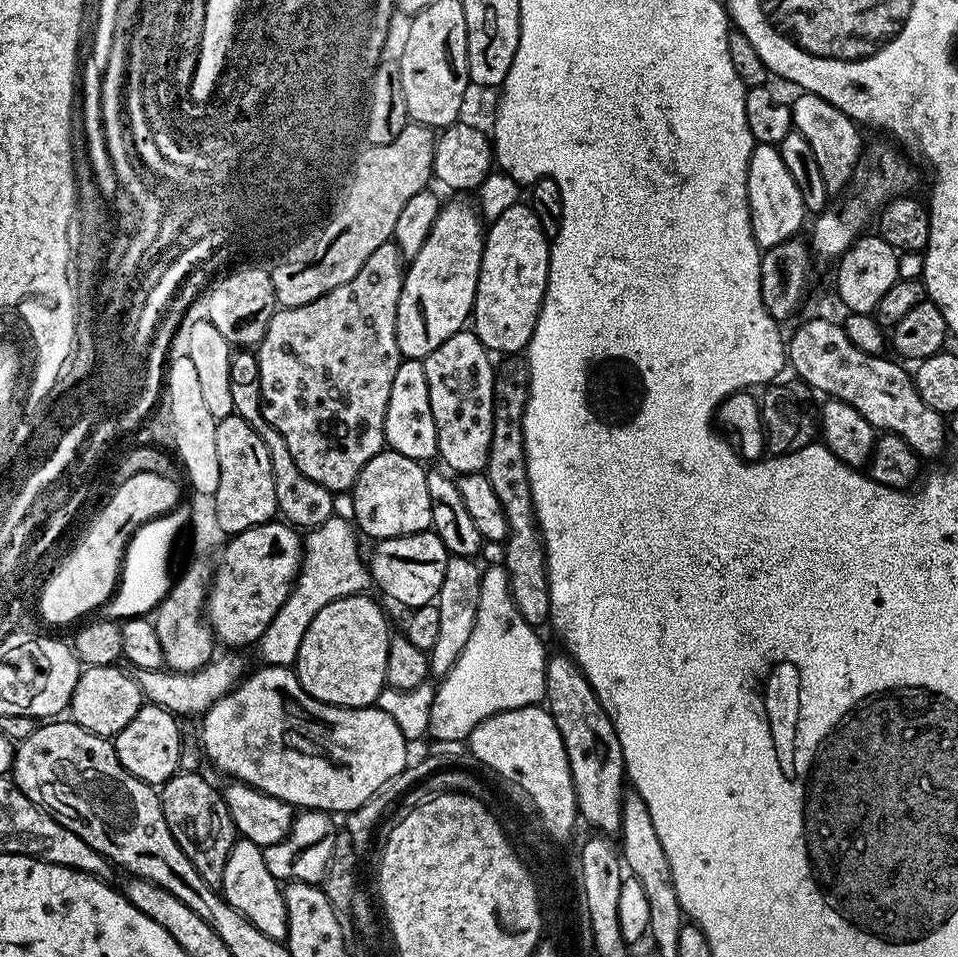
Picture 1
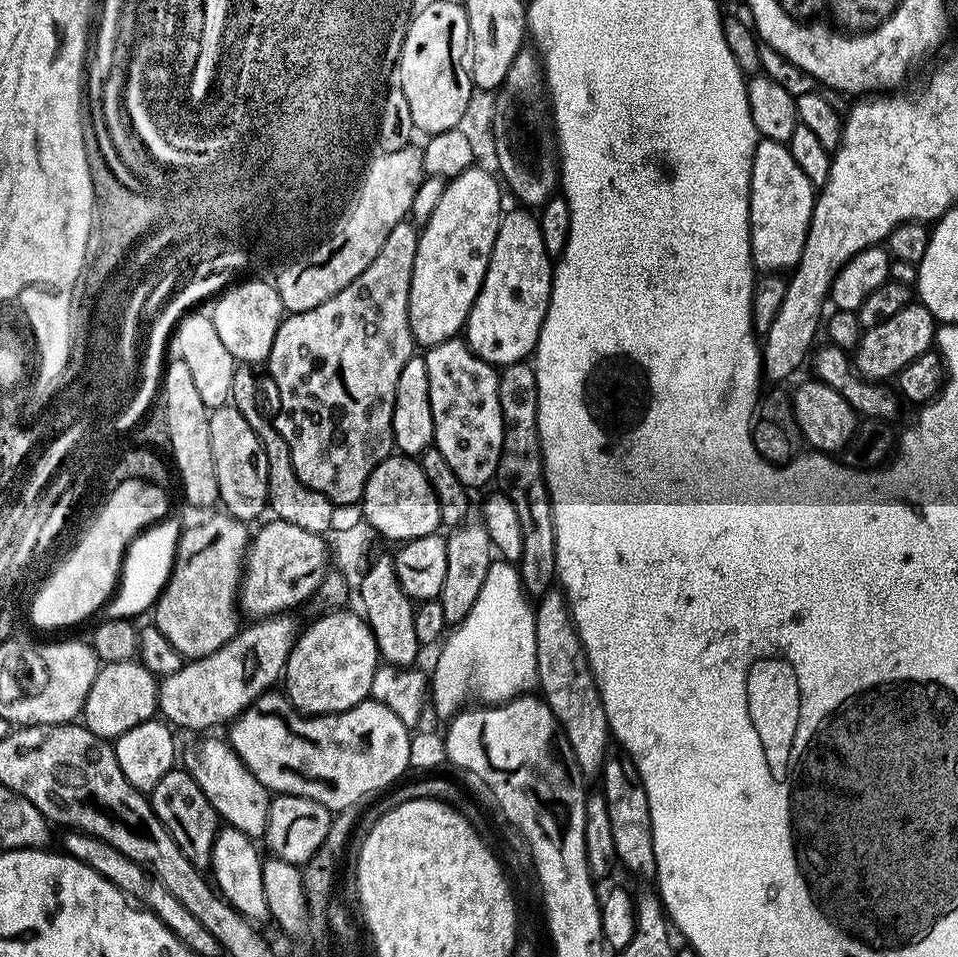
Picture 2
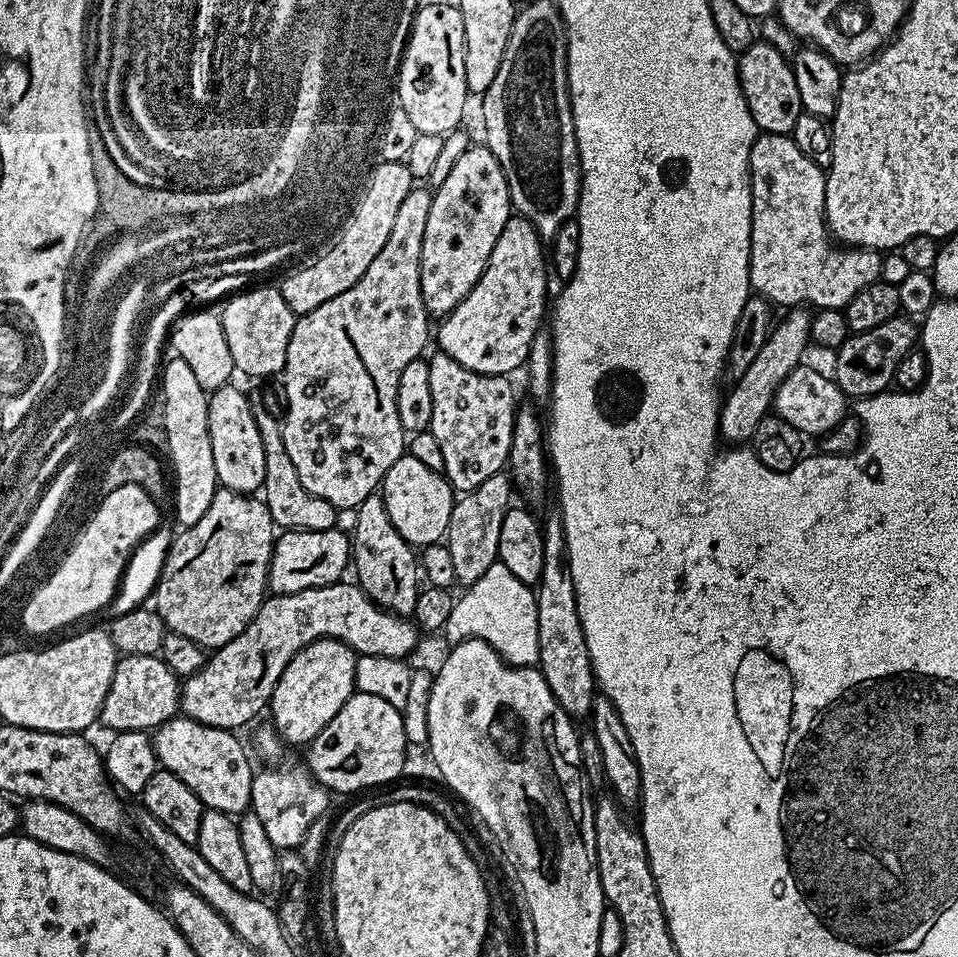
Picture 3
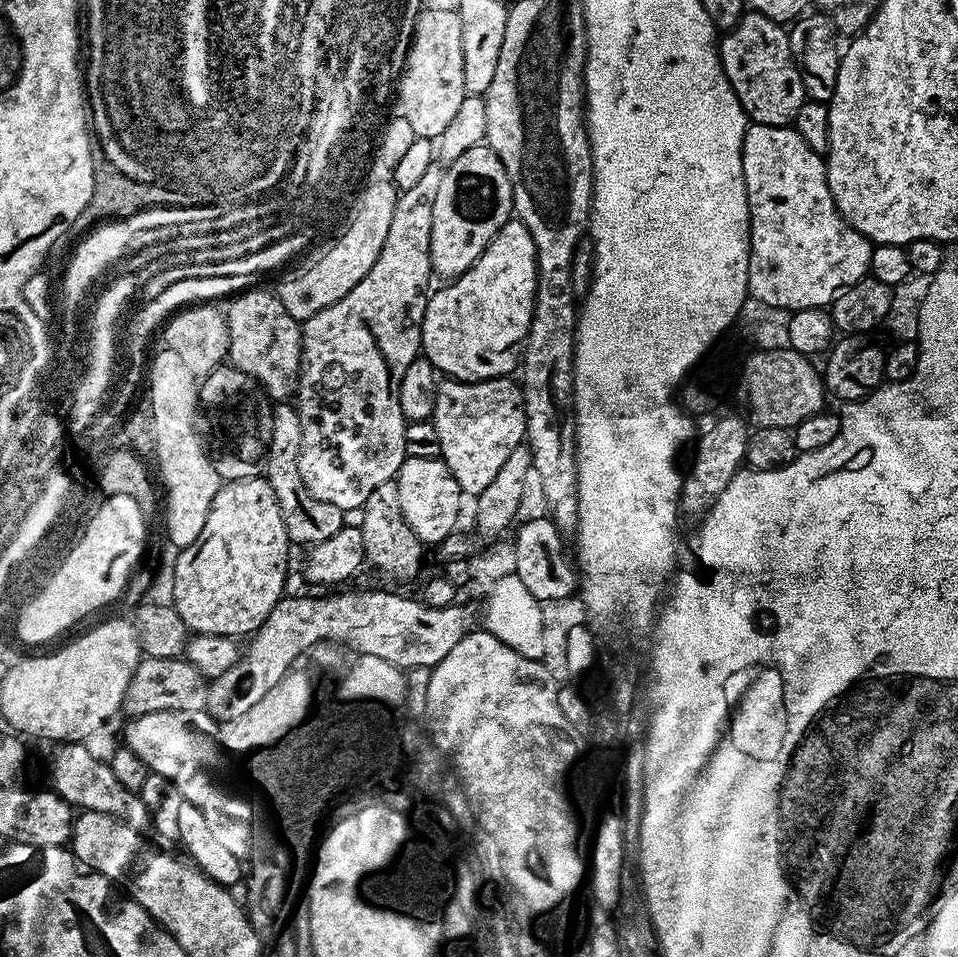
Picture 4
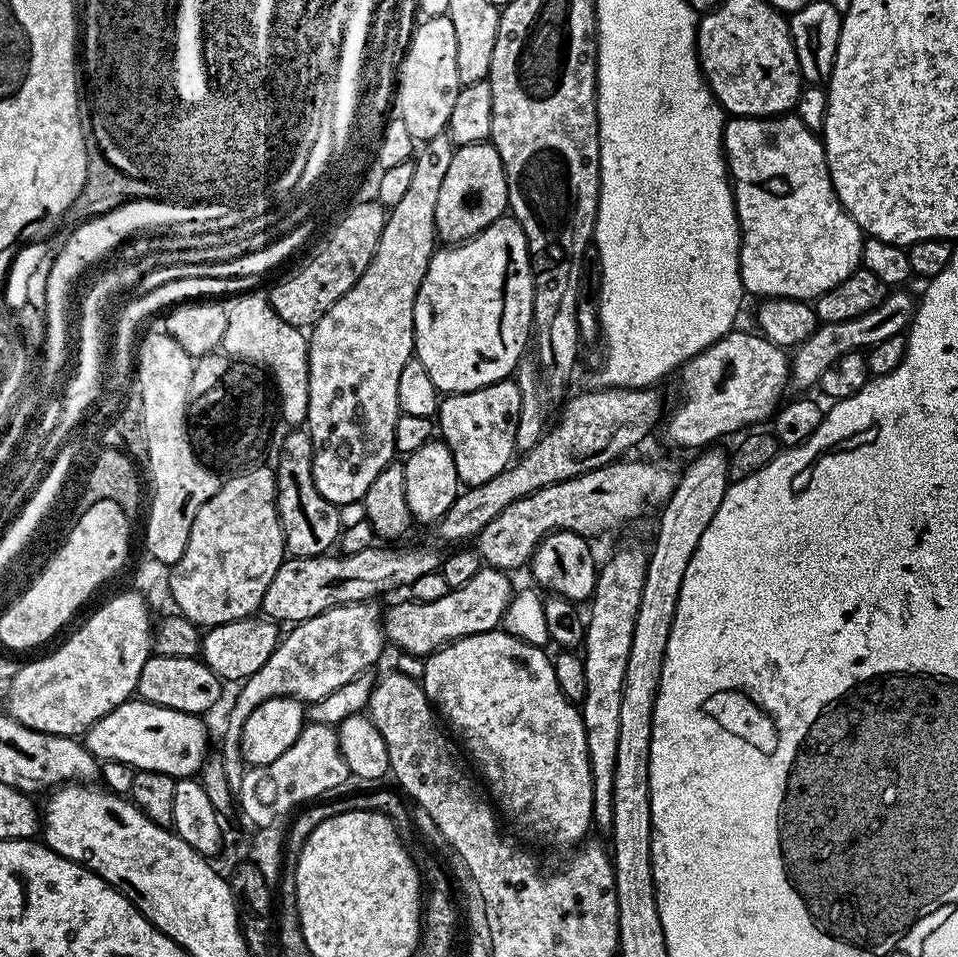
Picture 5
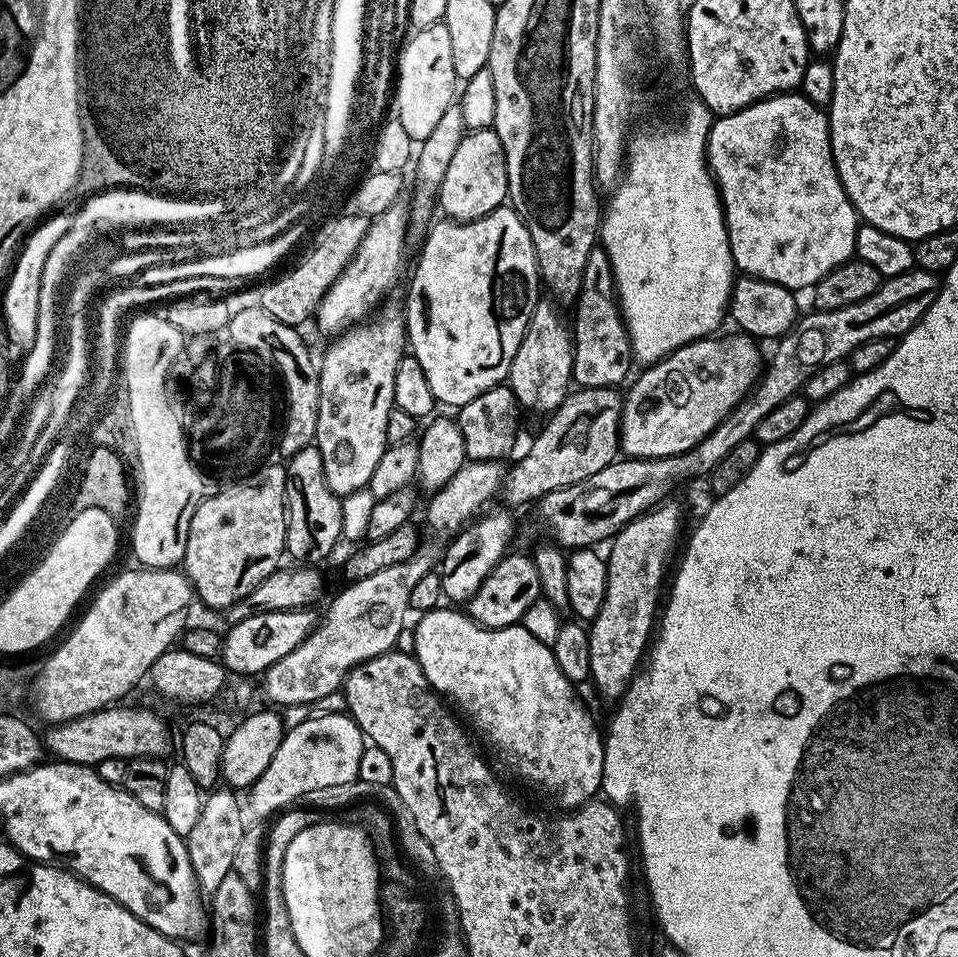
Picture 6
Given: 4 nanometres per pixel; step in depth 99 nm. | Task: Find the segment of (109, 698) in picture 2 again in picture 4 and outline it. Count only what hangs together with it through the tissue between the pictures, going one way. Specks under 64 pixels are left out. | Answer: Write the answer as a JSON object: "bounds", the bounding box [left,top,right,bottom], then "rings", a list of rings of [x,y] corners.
{"bounds":[122,656,209,718],"rings":[[[144,656],[133,672],[130,684],[126,686],[122,712],[128,718],[155,712],[202,712],[208,706],[208,686],[209,681],[202,674],[198,674],[198,670],[194,670],[194,666],[190,666],[186,659]]]}

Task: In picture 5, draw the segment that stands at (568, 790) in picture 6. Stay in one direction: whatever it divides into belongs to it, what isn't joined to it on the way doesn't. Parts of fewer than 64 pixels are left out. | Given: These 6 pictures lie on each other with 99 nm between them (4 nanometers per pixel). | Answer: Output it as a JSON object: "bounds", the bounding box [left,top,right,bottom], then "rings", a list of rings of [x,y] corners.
{"bounds":[422,630,594,846],"rings":[[[505,630],[483,632],[477,636],[463,636],[460,640],[453,640],[452,643],[445,644],[443,648],[436,649],[431,656],[423,661],[422,683],[428,701],[438,709],[439,715],[443,719],[444,716],[448,719],[447,727],[449,729],[452,727],[456,731],[457,738],[464,743],[465,750],[472,755],[472,760],[476,763],[481,778],[488,783],[488,788],[492,791],[491,799],[494,801],[495,807],[501,813],[504,811],[506,815],[513,816],[530,835],[537,836],[538,839],[545,840],[548,844],[576,846],[589,835],[588,827],[593,827],[594,824],[592,819],[594,790],[590,774],[590,758],[586,750],[586,730],[582,726],[579,707],[573,701],[568,700],[566,694],[562,694],[562,690],[558,686],[558,678],[554,678],[553,657],[547,656],[546,652],[543,647],[528,644]]]}

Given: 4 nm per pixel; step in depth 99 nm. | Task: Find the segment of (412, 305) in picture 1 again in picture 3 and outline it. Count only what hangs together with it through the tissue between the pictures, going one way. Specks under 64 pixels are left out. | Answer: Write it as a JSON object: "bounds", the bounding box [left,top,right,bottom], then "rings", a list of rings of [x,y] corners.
{"bounds":[420,146,513,317],"rings":[[[486,146],[469,147],[454,162],[454,170],[450,170],[446,182],[432,192],[420,259],[422,302],[429,317],[448,316],[474,290],[506,222],[513,215],[506,174],[498,166],[498,158]]]}

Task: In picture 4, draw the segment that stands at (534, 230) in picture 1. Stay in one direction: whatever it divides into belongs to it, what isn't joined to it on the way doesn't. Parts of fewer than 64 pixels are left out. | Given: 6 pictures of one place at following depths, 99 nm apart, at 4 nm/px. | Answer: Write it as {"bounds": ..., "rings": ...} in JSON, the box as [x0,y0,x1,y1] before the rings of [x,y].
{"bounds":[420,220,536,380],"rings":[[[507,220],[486,250],[455,280],[445,283],[431,293],[424,311],[420,331],[423,355],[436,368],[437,373],[454,380],[491,380],[493,376],[515,373],[522,356],[522,345],[528,337],[532,321],[532,307],[536,301],[536,247],[530,230],[519,220]]]}

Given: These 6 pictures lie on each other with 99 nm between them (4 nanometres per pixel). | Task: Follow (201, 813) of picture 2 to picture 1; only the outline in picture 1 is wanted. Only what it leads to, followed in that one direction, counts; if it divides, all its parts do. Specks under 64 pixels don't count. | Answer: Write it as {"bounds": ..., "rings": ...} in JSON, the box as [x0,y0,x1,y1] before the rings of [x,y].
{"bounds":[159,771,238,889],"rings":[[[179,771],[170,777],[159,789],[162,814],[166,818],[166,826],[170,826],[170,834],[174,834],[174,842],[190,858],[194,870],[202,874],[202,882],[219,889],[224,883],[226,858],[236,845],[238,833],[230,818],[230,810],[226,806],[219,787],[215,788],[199,771]]]}

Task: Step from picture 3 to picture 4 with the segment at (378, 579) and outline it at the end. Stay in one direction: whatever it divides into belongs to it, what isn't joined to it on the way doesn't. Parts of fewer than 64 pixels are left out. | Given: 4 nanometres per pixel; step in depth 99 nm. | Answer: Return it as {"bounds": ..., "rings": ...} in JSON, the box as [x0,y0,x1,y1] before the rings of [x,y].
{"bounds":[358,479,426,580],"rings":[[[395,479],[382,482],[366,498],[363,508],[360,509],[358,525],[362,534],[362,550],[367,567],[377,568],[384,576],[392,580],[412,580],[420,572],[420,555],[426,552],[425,545],[406,526],[406,518],[402,518],[402,510],[398,506],[398,486]]]}

